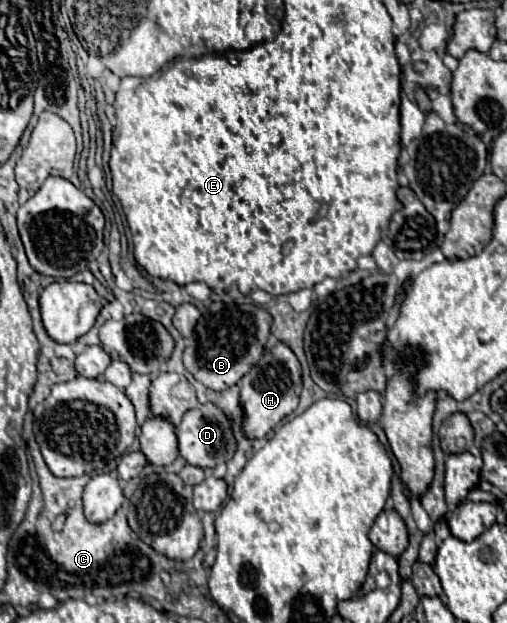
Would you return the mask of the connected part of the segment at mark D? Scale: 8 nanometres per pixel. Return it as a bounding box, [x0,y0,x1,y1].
[177,402,237,468]

